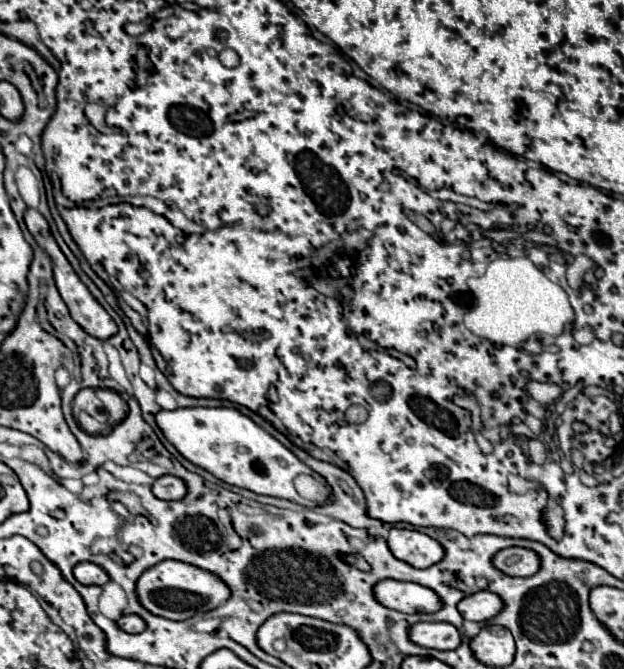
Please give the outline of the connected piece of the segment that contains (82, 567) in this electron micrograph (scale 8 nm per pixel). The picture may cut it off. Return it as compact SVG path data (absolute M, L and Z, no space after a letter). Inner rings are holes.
M78 563L74 567L74 577L82 583L82 585L106 585L110 581L110 577L106 575L106 571L102 571L102 567L98 567L96 563Z

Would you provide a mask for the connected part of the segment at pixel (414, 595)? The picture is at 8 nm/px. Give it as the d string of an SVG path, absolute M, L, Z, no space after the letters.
M386 579L374 587L374 593L382 605L402 613L434 613L442 607L442 599L418 583Z

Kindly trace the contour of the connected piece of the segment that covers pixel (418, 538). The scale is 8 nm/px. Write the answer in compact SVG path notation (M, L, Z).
M392 527L388 535L388 547L398 559L418 569L432 567L434 563L442 561L444 555L442 545L436 539L412 529Z

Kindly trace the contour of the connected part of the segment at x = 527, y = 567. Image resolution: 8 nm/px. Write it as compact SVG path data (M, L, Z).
M524 547L502 549L494 555L492 563L496 569L500 569L502 573L512 575L512 577L530 577L530 575L538 573L538 569L540 569L538 555L534 555L534 551L524 549Z

